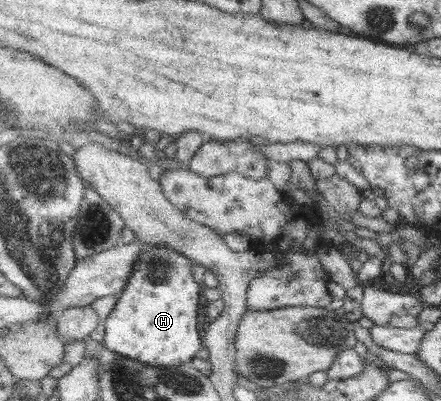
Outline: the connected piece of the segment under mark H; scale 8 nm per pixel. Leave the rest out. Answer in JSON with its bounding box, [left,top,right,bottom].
[104,245,205,368]

